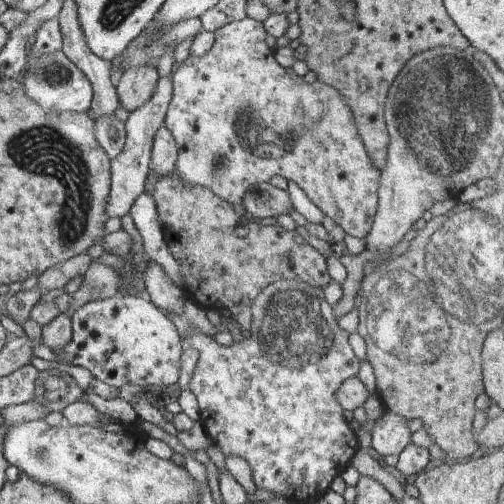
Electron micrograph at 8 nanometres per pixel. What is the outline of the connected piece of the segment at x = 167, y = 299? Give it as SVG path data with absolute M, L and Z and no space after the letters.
M150 259L145 264L142 276L150 301L160 308L160 311L164 314L167 312L182 313L186 297L178 286L172 284L172 280L165 275L165 271L158 262Z

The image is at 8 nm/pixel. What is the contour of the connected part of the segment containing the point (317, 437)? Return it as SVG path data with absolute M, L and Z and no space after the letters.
M281 280L260 289L260 294L252 300L252 325L248 334L234 342L231 346L222 346L216 342L214 336L208 336L191 327L188 335L182 336L183 346L198 350L200 358L194 368L188 384L188 390L194 393L200 406L200 421L203 424L205 434L211 439L214 445L221 448L224 456L237 456L243 458L250 466L253 481L257 488L273 492L280 498L287 499L294 503L306 503L317 501L330 489L330 484L336 476L341 475L351 462L351 458L358 452L360 444L356 431L344 419L343 410L336 400L336 390L342 382L350 378L358 377L360 360L355 356L349 342L349 333L338 326L334 320L334 305L330 305L324 298L324 290L318 286L308 285L303 280Z

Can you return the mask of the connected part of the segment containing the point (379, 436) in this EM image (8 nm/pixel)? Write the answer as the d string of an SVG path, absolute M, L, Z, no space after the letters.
M383 413L382 420L372 430L372 453L383 458L388 454L403 452L409 446L413 434L406 421L400 414Z

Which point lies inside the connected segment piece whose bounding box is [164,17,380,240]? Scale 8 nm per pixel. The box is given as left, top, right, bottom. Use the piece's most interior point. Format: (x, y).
(238, 118)

